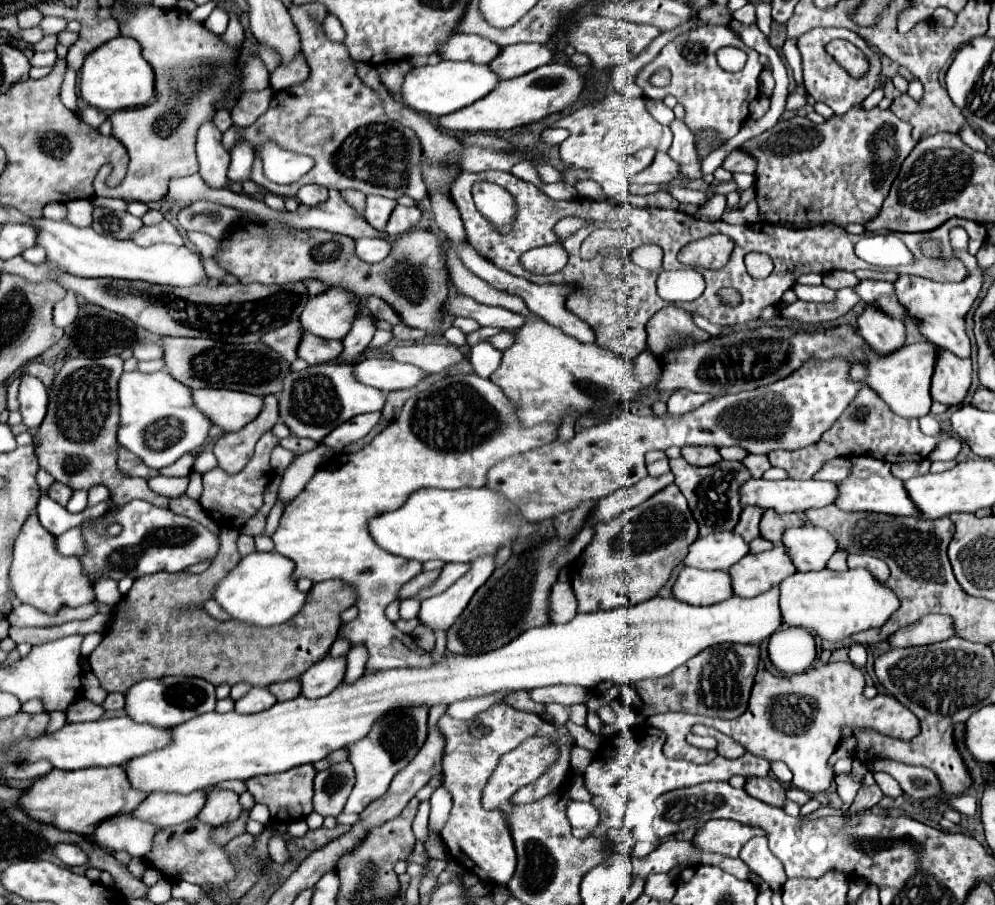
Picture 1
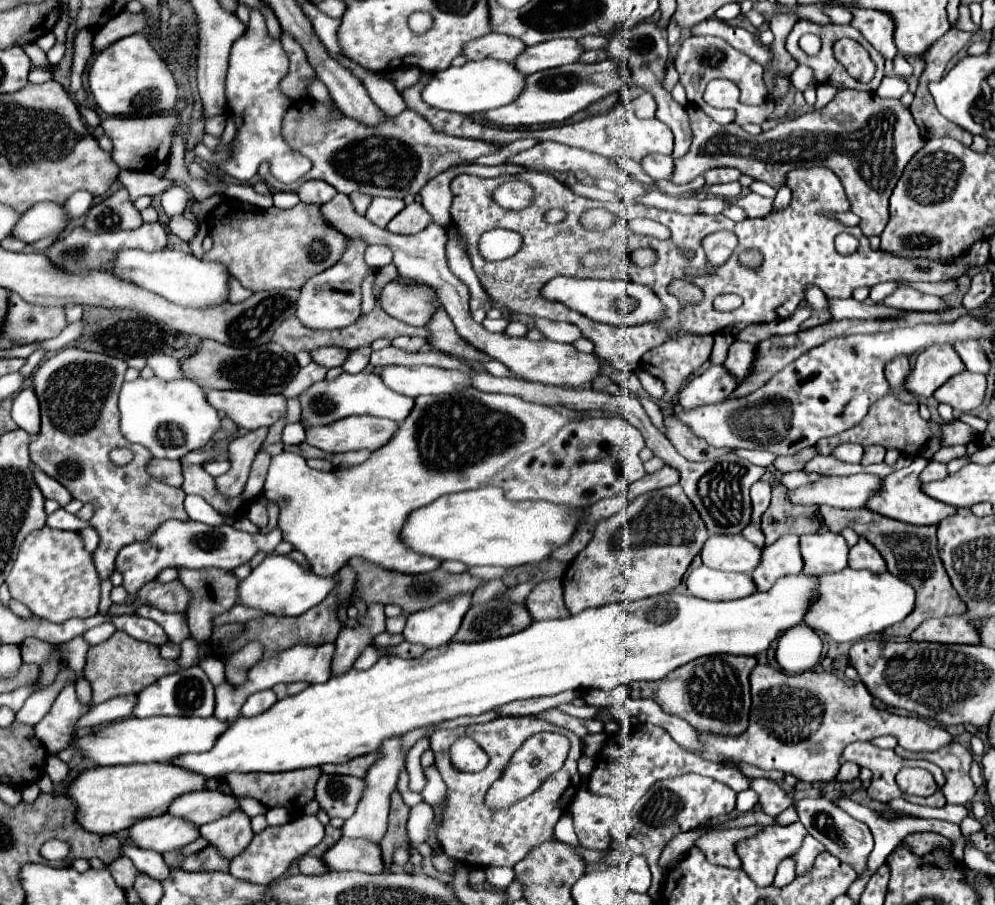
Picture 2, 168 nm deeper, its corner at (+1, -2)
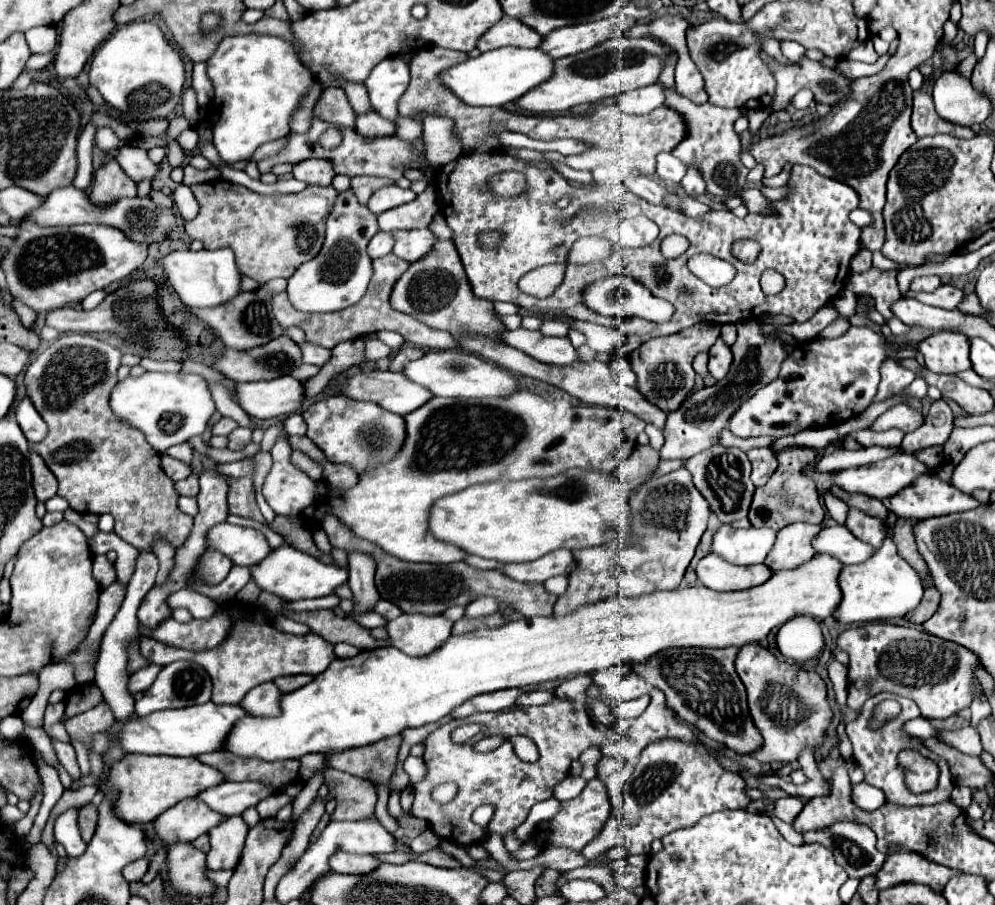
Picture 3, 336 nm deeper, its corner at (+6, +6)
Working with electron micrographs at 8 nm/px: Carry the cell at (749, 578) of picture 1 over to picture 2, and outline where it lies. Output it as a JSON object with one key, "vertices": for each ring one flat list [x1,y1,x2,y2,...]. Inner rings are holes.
{"vertices":[[783,536,775,544,763,548,761,562,751,570,757,592,767,592,779,578,801,574,803,558,799,552,799,536]]}

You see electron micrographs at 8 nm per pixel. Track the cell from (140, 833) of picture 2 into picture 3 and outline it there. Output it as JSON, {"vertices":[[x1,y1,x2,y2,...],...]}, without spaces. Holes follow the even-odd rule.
{"vertices":[[188,798,166,810,154,820,154,828,158,838,164,842,170,840,186,840,192,842,198,836,210,832,210,828,216,828,222,824,228,816,214,812,208,808,200,798]]}

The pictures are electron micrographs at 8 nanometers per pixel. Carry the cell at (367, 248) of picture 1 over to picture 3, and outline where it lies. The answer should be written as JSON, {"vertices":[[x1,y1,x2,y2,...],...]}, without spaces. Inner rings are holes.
{"vertices":[[378,232,368,244,368,254,372,258,382,258,390,254,392,248,394,248,394,236,390,236,388,232]]}

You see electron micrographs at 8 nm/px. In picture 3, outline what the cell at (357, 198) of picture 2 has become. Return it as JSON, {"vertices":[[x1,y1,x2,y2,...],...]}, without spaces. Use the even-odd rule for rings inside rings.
{"vertices":[[354,176,352,178,352,190,358,196,360,204,368,204,372,192,390,184,394,184,394,180,384,180,380,176]]}

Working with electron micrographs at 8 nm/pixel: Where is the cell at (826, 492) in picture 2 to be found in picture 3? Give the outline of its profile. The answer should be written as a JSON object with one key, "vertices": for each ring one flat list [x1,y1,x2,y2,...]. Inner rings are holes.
{"vertices":[[898,454,898,456,886,458,886,460,868,464,868,466,848,468,848,470,834,472,834,484,838,484,840,488,844,488,846,492,862,492,862,494,874,496,878,500,884,500,888,496,894,496,896,492,900,492,908,484,912,484,918,476,922,476,922,474,934,474,938,470,940,470,940,466,938,468,930,468,924,462,920,462,914,454]]}

